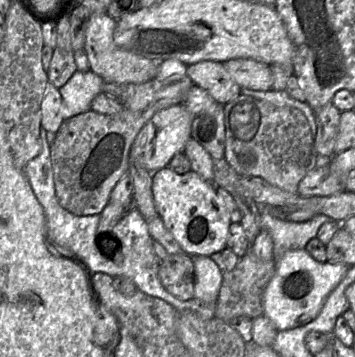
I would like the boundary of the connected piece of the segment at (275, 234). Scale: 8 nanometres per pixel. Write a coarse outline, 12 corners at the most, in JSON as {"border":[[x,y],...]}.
{"border":[[261,213],[261,230],[271,235],[273,260],[305,249],[320,227],[321,214],[291,222]]}

